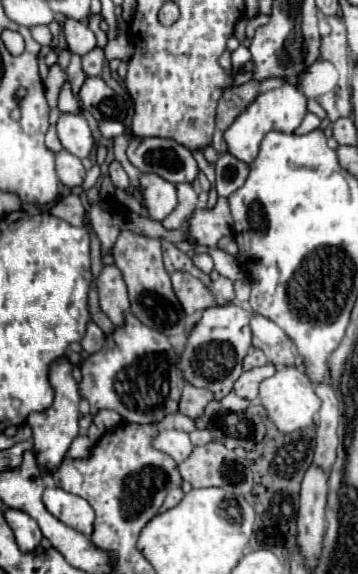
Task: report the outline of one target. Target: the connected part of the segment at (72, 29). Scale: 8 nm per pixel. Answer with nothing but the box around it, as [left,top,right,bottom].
[63,19,95,55]

